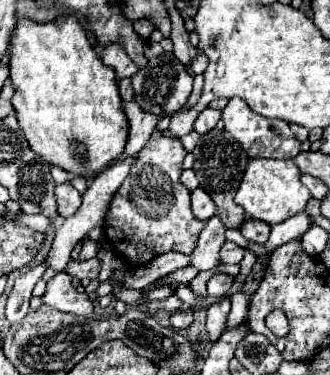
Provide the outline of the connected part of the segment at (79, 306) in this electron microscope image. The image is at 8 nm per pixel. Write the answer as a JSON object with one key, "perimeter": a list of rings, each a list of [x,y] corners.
{"perimeter":[[[58,273],[52,281],[48,281],[48,289],[42,301],[64,313],[74,313],[82,317],[94,315],[92,301],[86,293],[78,291],[78,287],[72,283],[72,277],[68,277],[66,273]]]}

